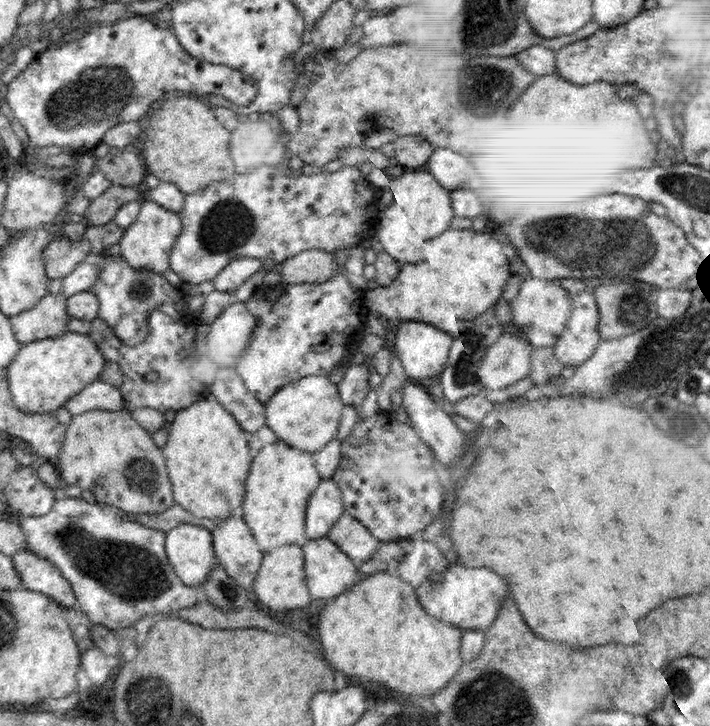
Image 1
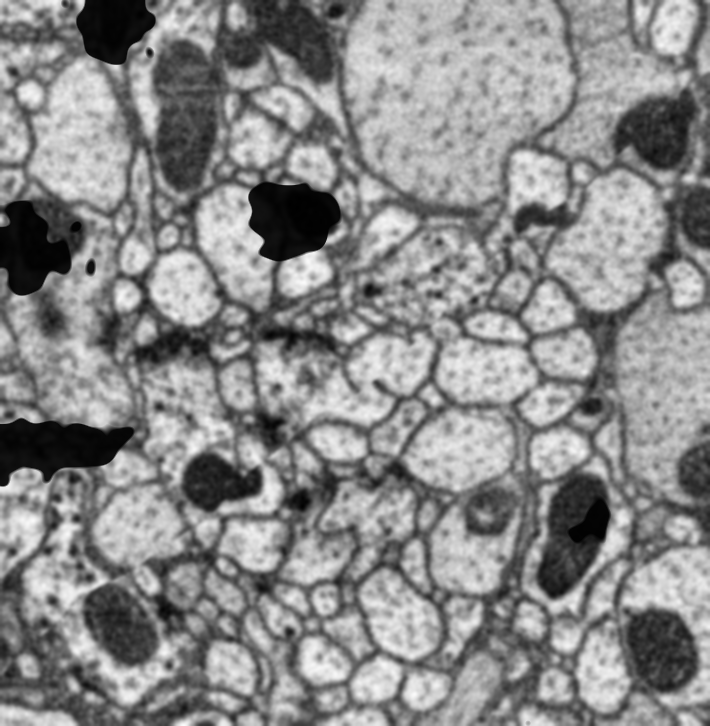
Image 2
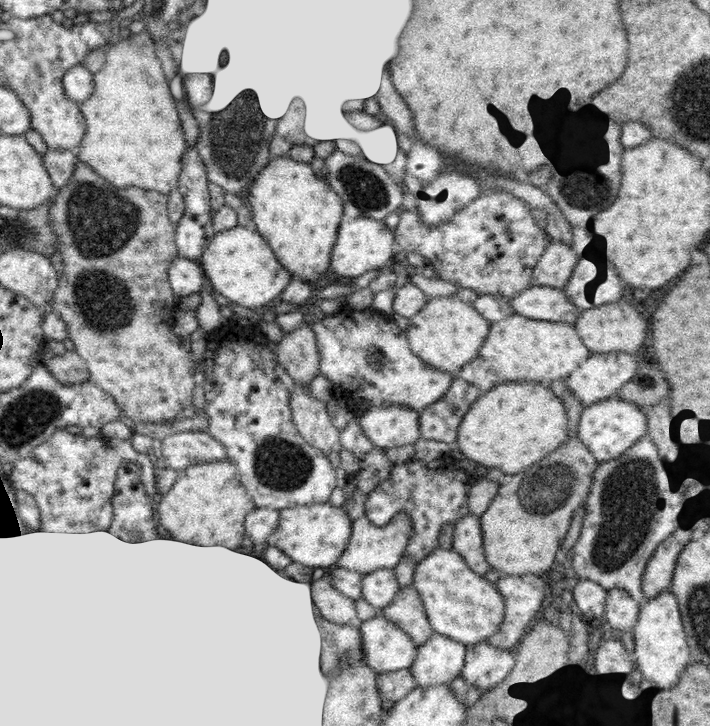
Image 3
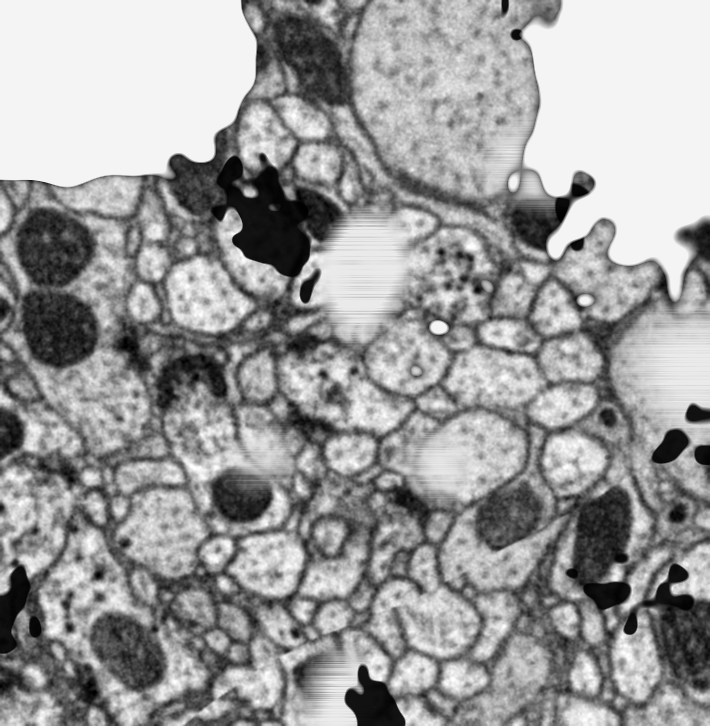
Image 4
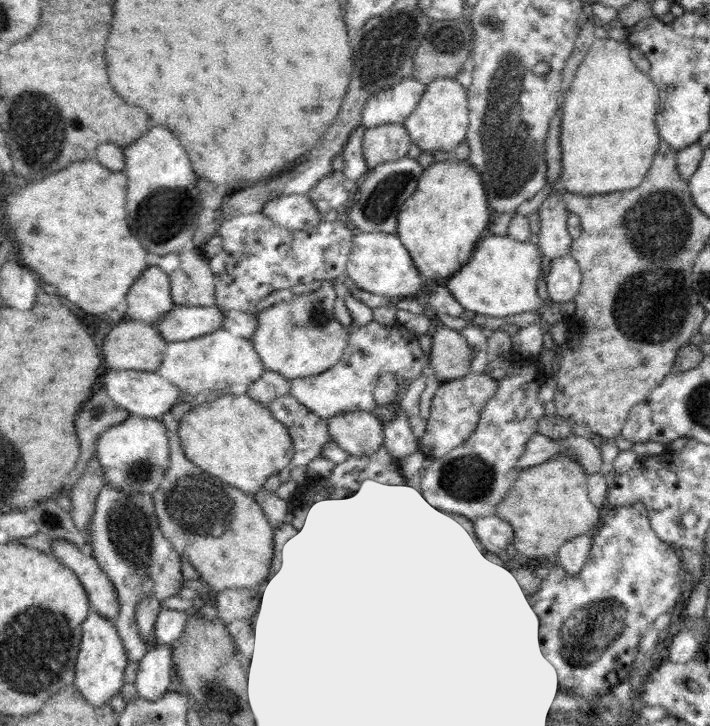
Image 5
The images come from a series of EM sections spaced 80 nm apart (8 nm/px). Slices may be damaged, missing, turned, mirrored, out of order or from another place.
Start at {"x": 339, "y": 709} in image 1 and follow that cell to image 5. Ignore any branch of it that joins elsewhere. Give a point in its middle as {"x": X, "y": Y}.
{"x": 16, "y": 287}

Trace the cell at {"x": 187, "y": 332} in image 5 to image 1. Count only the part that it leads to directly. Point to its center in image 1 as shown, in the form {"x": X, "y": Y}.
{"x": 325, "y": 506}

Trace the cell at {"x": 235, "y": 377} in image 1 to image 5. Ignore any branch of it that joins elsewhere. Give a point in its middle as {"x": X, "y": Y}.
{"x": 309, "y": 432}

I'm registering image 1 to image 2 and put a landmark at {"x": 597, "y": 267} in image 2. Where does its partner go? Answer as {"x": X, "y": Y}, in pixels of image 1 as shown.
{"x": 368, "y": 629}

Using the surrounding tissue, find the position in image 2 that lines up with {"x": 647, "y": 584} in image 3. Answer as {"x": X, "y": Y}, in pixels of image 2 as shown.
{"x": 595, "y": 607}

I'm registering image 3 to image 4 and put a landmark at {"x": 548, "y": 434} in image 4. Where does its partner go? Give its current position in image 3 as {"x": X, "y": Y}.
{"x": 596, "y": 399}

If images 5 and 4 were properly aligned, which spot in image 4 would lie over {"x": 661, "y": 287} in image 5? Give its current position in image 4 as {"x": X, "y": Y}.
{"x": 49, "y": 309}

